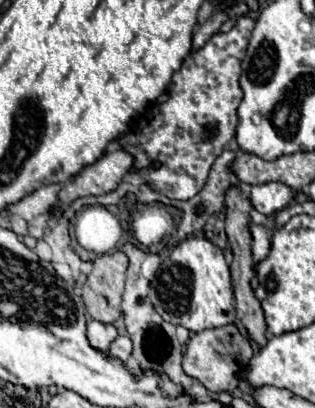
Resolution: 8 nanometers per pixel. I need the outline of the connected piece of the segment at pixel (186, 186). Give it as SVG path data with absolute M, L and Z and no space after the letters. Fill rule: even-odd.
M241 16L235 26L225 32L225 34L213 34L209 38L209 42L199 48L189 52L189 56L183 60L183 66L179 72L173 74L171 84L169 84L169 100L159 104L159 114L157 118L151 118L147 122L147 126L139 132L135 132L135 136L121 136L119 144L131 152L135 156L135 168L133 172L141 174L149 186L157 192L161 192L167 198L173 200L189 200L195 194L199 194L207 182L209 170L213 166L213 162L217 160L217 156L223 152L223 148L227 146L227 142L235 136L235 128L237 128L237 106L243 100L243 92L239 88L239 74L241 74L241 60L245 56L247 50L247 42L251 36L255 22L251 18ZM157 160L161 162L161 168L151 168L149 164Z

